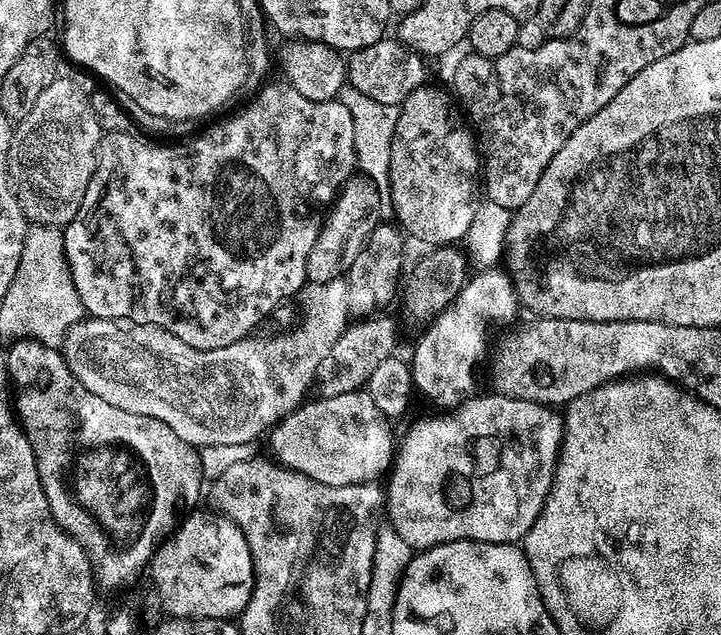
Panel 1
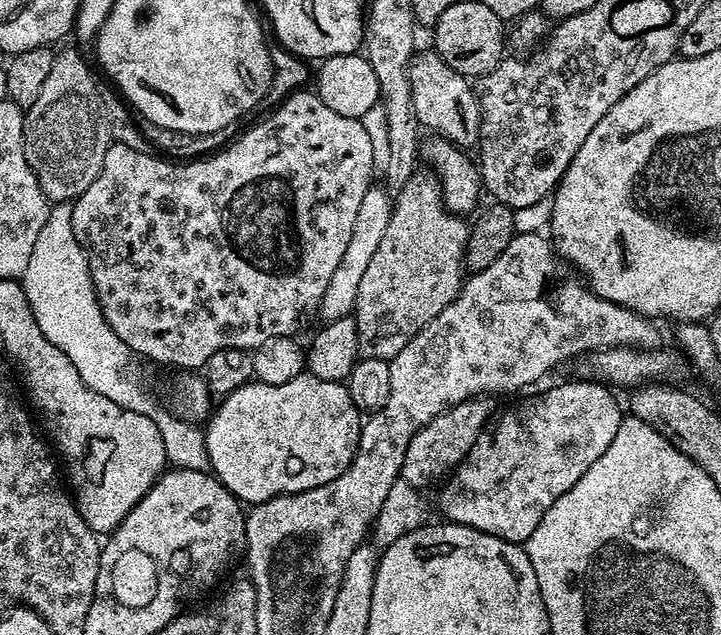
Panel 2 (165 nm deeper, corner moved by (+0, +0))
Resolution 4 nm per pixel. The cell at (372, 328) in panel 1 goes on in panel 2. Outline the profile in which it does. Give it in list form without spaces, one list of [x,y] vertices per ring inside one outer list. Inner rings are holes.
[[[418,170],[408,179],[406,186],[402,186],[402,190],[395,197],[394,207],[390,214],[390,222],[386,222],[386,234],[382,234],[382,242],[378,242],[378,250],[374,250],[374,258],[370,258],[370,266],[366,266],[366,274],[362,274],[362,283],[358,286],[358,298],[356,299],[354,315],[358,326],[358,338],[361,342],[366,342],[366,356],[368,358],[391,361],[393,356],[397,356],[403,350],[406,342],[414,339],[430,321],[438,318],[438,314],[442,314],[442,310],[446,310],[446,306],[450,306],[450,302],[454,302],[454,298],[460,293],[466,279],[464,248],[468,244],[469,231],[469,221],[463,215],[445,208],[444,195],[440,189],[440,179],[436,177],[435,172]]]

